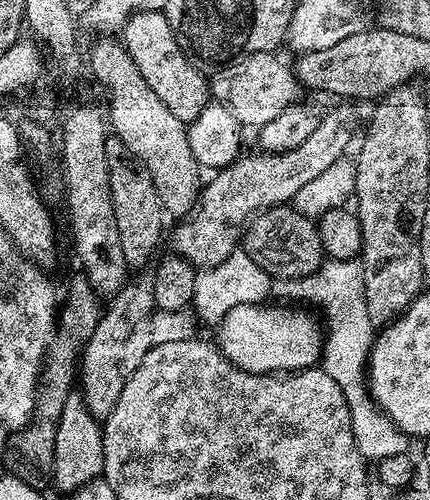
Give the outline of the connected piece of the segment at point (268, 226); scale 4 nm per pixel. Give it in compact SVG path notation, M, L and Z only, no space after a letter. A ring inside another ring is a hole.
M278 206L258 212L243 229L243 249L268 276L278 280L298 280L315 274L326 259L317 224L293 206Z

